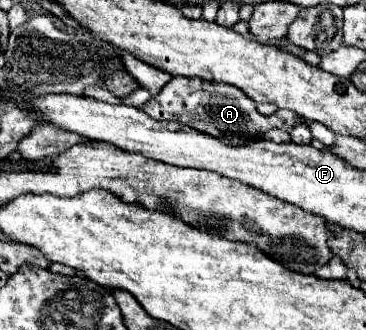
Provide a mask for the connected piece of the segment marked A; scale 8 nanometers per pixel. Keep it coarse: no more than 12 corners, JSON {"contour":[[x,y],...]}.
{"contour":[[174,76],[142,106],[230,146],[304,122],[290,110],[262,116],[228,84],[194,90]]}

